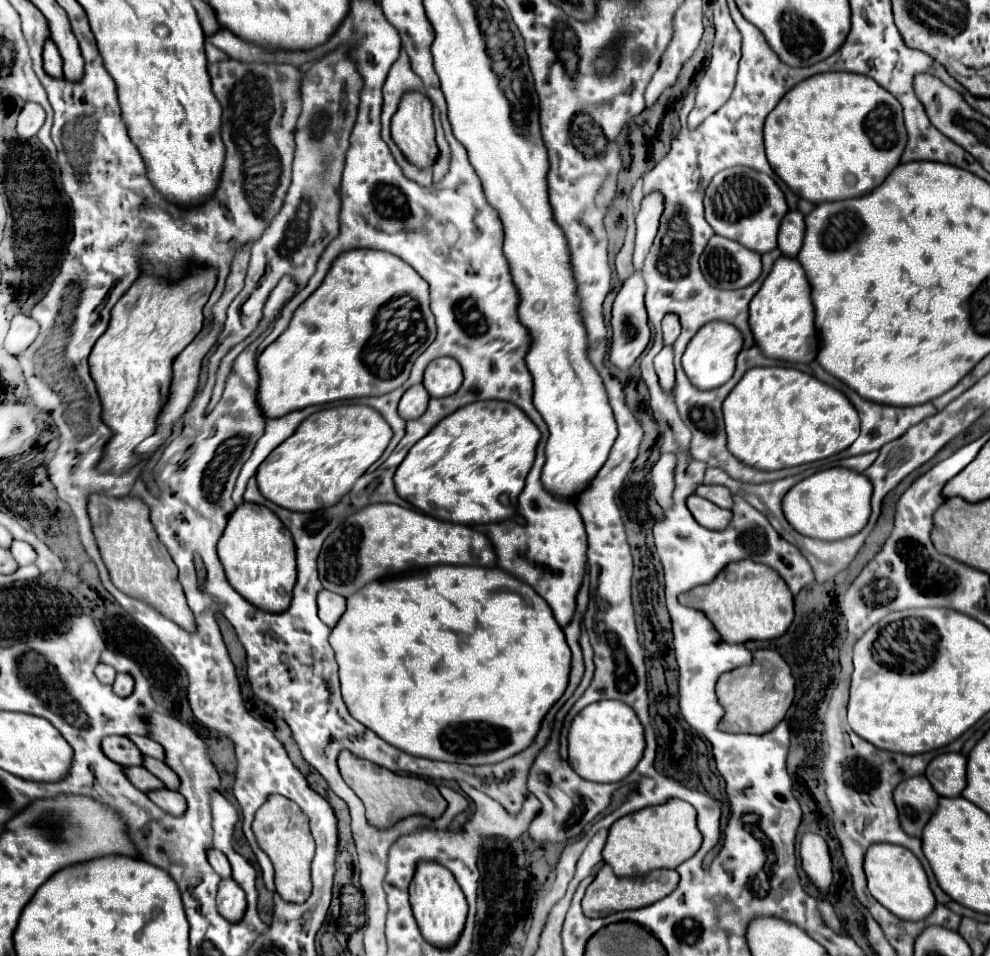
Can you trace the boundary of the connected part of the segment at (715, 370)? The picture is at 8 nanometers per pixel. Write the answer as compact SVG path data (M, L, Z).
M708 322L704 324L698 334L690 340L684 356L682 356L682 366L690 382L700 388L700 390L712 390L716 386L722 386L728 382L734 374L736 368L736 356L740 354L744 344L744 338L740 330L728 322Z

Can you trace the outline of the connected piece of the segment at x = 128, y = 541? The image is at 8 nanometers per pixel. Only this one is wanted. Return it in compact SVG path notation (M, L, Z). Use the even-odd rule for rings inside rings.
M92 494L88 496L88 516L100 556L110 570L114 586L132 598L148 602L184 630L194 630L194 616L178 582L178 568L150 524L146 502L136 496L108 498L106 494Z

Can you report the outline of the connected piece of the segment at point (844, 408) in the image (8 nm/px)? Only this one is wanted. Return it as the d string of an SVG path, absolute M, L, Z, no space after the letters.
M750 368L724 400L728 450L756 470L816 462L846 450L860 434L860 418L836 388L796 368Z

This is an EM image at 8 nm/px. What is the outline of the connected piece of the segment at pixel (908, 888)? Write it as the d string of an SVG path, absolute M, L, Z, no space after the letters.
M872 844L864 856L864 874L870 894L892 914L902 920L924 920L936 906L934 894L928 886L926 872L920 860L904 846L896 844Z

